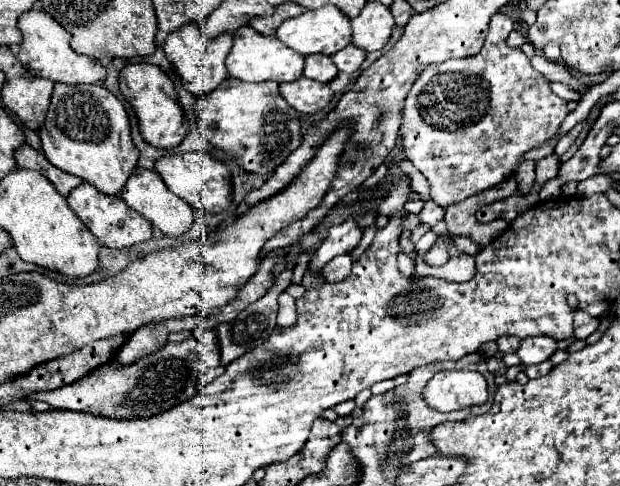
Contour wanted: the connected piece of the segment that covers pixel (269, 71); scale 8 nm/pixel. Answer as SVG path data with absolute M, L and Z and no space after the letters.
M245 25L241 29L237 29L233 33L233 49L227 57L227 69L229 75L239 79L239 81L251 81L251 83L261 83L261 81L277 81L277 83L285 83L285 81L295 81L303 75L303 67L305 67L305 57L295 53L293 49L285 47L275 35L267 37L261 35L257 31L253 31L253 27Z

